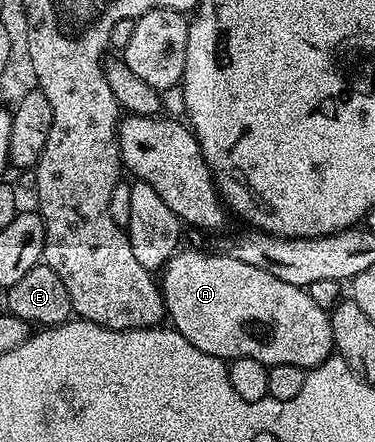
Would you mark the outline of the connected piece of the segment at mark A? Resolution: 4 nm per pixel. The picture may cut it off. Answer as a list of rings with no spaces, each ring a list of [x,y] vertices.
[[[179,249],[177,253],[174,253],[168,259],[160,271],[160,289],[162,291],[162,298],[166,302],[169,325],[173,329],[178,330],[180,336],[184,336],[184,340],[188,340],[188,344],[192,344],[195,350],[204,352],[209,357],[221,358],[223,360],[251,358],[252,360],[260,360],[268,368],[276,364],[296,364],[303,368],[313,368],[335,353],[329,313],[322,310],[320,304],[316,304],[316,300],[312,300],[309,289],[302,289],[297,287],[296,284],[288,284],[283,282],[283,280],[278,280],[276,276],[272,276],[271,273],[264,271],[262,268],[251,264],[244,264],[243,261],[233,259],[232,256],[226,253],[205,254],[202,250]]]

